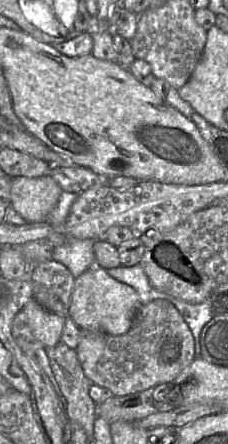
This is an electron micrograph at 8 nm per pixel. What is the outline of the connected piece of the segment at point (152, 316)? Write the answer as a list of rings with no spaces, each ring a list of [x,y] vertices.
[[[164,299],[142,305],[131,328],[123,335],[80,330],[79,345],[75,350],[85,376],[92,384],[109,389],[114,396],[134,394],[173,382],[195,359],[192,331],[178,309]]]

